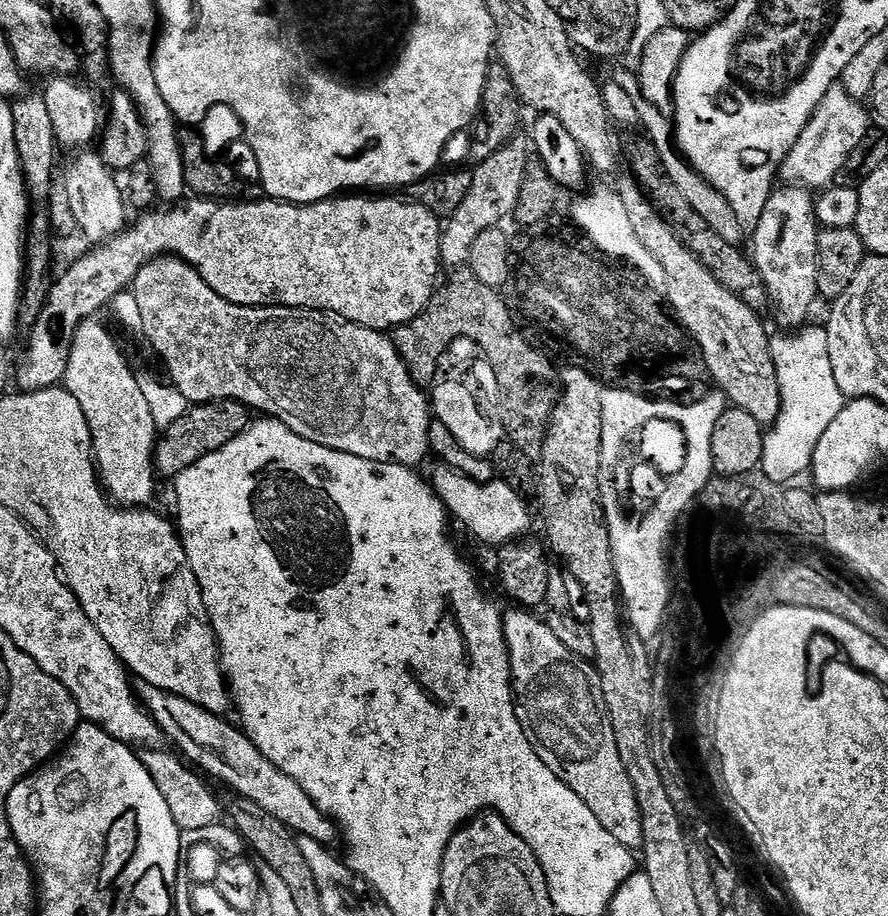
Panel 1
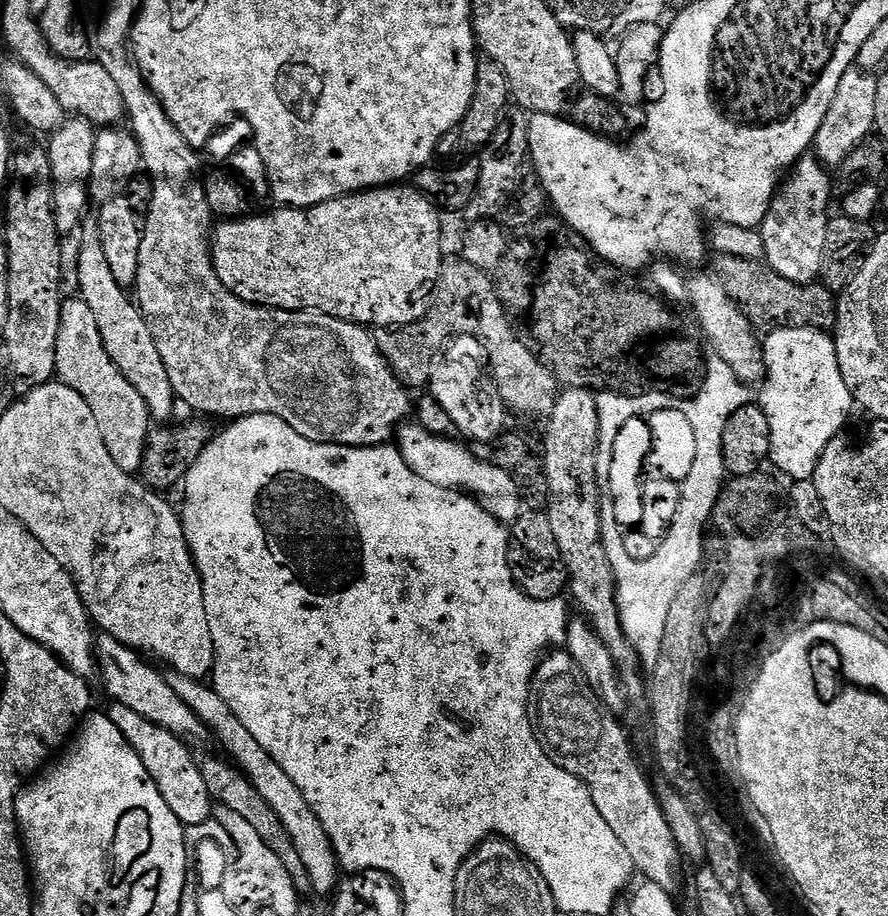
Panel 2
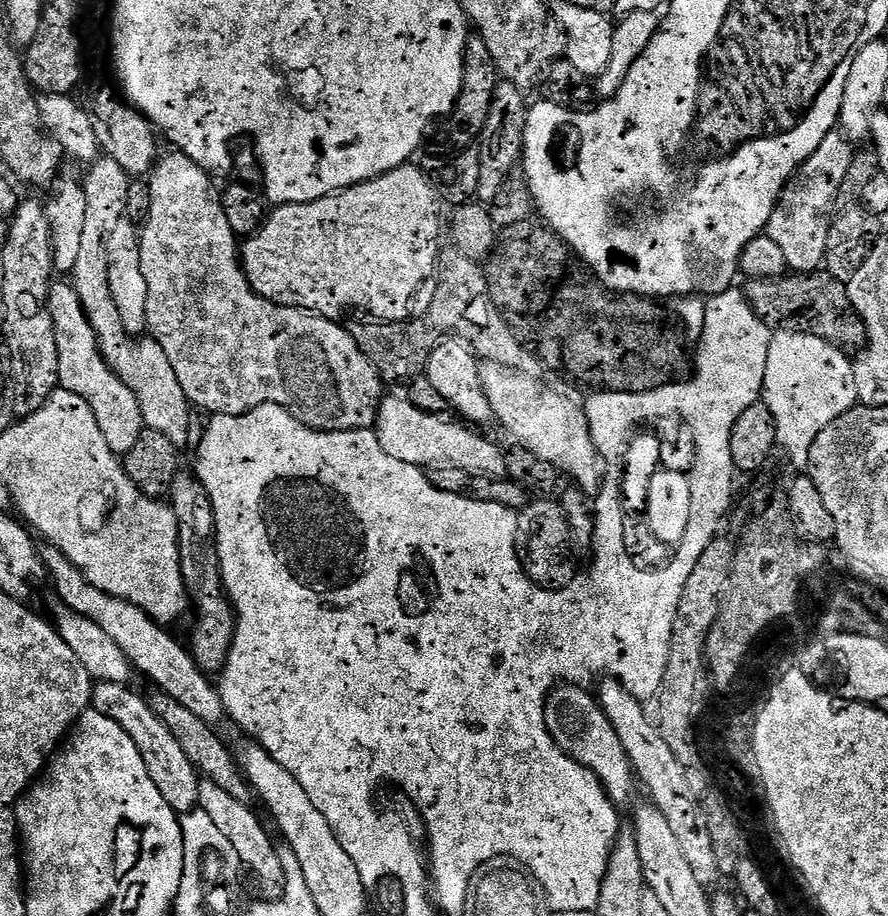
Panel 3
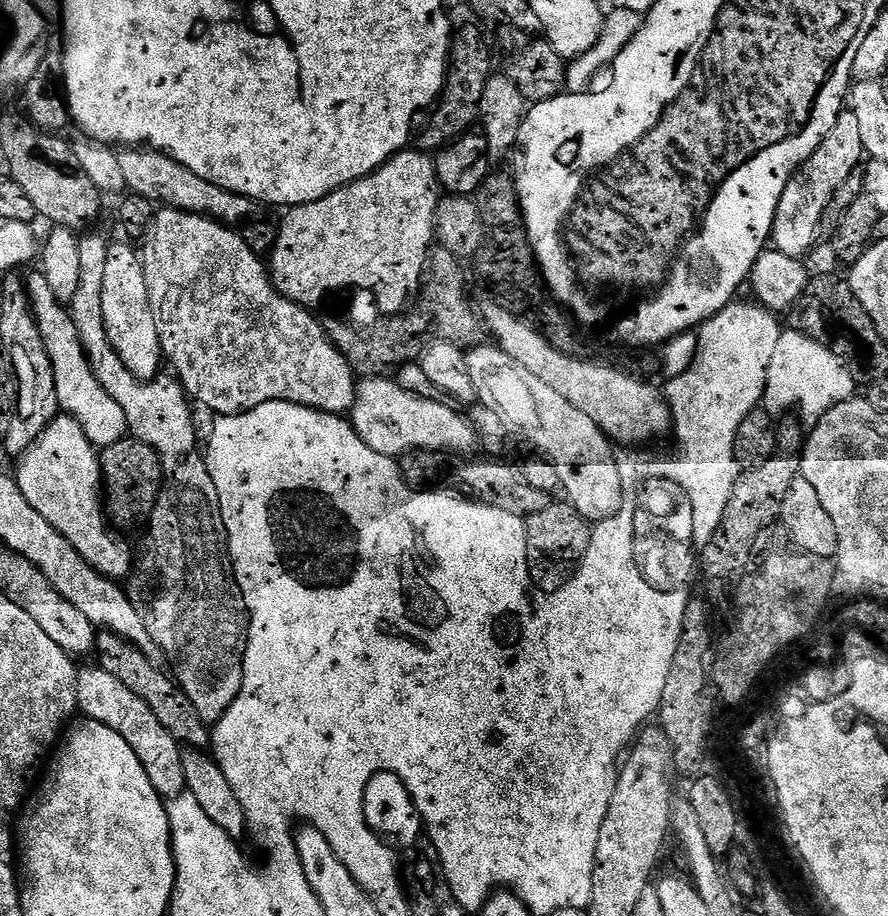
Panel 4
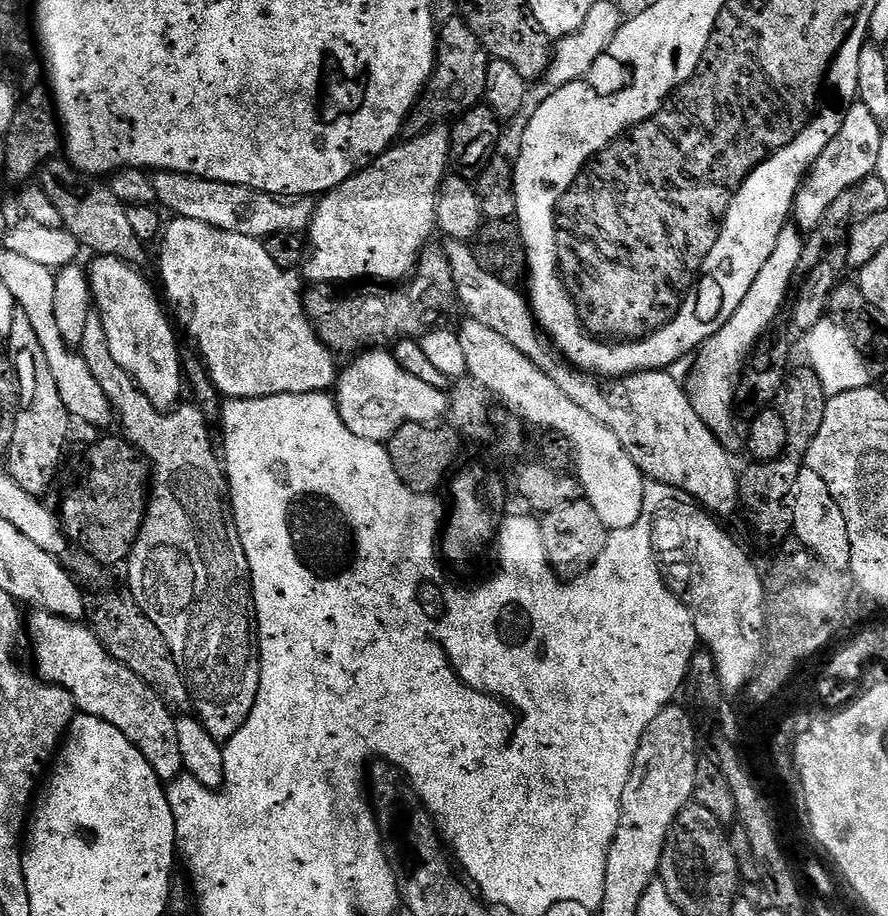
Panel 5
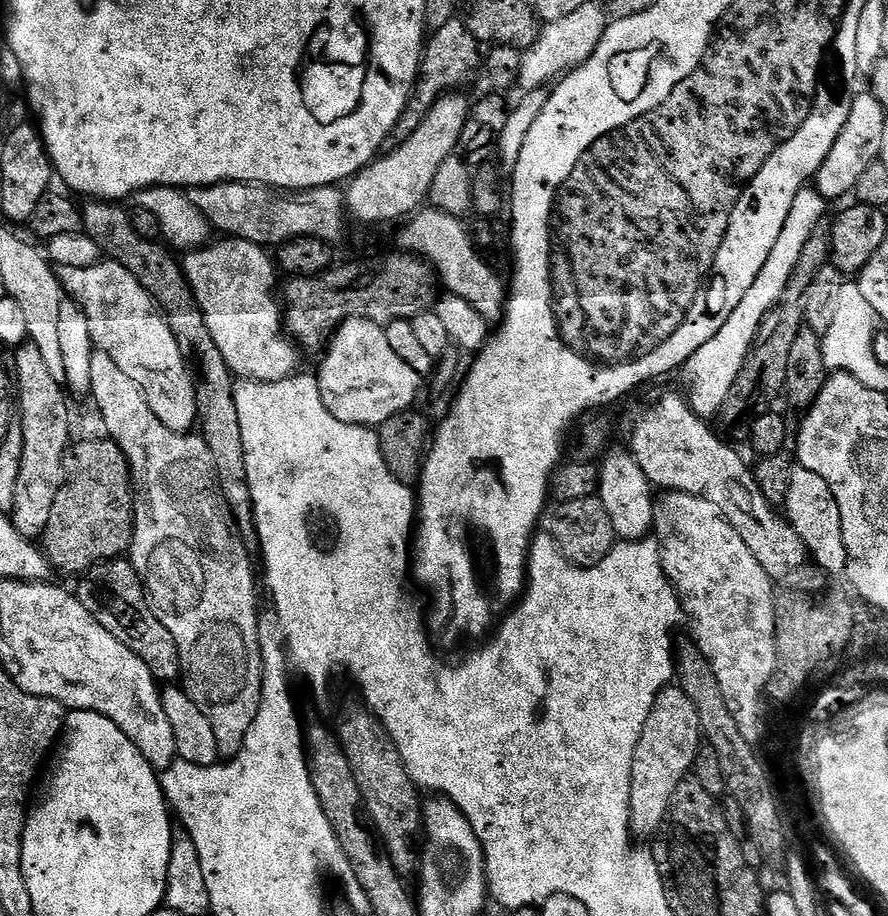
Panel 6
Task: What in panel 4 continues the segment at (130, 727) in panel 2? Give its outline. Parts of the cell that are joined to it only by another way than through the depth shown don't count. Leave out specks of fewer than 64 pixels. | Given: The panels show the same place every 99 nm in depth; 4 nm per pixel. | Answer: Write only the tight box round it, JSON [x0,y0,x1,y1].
[78,666,186,798]

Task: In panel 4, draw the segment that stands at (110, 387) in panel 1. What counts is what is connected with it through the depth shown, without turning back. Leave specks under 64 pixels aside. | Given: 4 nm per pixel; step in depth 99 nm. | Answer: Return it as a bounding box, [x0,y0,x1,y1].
[26,270,129,450]

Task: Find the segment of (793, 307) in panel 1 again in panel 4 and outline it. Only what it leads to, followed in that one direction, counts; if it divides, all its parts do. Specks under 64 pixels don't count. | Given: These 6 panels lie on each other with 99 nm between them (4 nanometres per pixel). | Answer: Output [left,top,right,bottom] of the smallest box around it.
[771,110,865,258]

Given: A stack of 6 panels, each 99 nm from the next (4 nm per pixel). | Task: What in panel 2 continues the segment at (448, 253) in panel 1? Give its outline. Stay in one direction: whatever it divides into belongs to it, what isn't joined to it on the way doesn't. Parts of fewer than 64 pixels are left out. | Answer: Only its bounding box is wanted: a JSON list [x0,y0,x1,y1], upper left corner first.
[466,106,529,221]

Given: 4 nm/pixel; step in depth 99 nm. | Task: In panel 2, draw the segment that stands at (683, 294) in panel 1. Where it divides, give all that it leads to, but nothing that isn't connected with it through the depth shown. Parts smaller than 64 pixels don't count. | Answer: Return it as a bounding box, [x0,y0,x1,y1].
[688,275,765,386]

